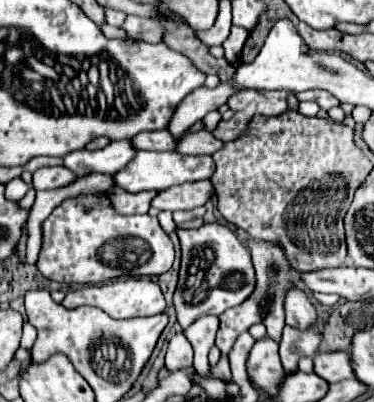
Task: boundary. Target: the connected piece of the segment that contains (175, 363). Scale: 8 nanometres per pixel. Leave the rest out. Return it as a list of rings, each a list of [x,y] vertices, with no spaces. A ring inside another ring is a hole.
[[[177,334],[169,340],[169,348],[165,354],[165,368],[171,372],[185,368],[185,336],[183,334]]]

